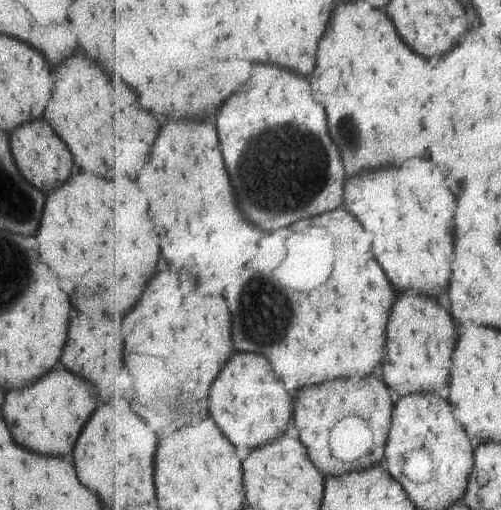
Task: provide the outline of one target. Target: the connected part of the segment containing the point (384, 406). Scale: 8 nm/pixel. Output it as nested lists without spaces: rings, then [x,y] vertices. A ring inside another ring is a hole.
[[[370,376],[366,380],[362,380],[360,384],[350,384],[350,382],[326,382],[318,388],[306,388],[306,392],[300,392],[298,400],[293,404],[293,428],[298,430],[298,438],[306,445],[309,452],[310,460],[325,474],[325,476],[341,477],[342,475],[352,472],[356,466],[370,469],[378,466],[384,460],[384,448],[386,442],[389,442],[390,428],[392,424],[392,410],[394,410],[394,402],[390,398],[390,390],[388,386],[376,378]],[[346,416],[360,416],[364,420],[370,422],[372,430],[376,432],[376,458],[374,454],[364,456],[363,461],[353,465],[344,464],[342,460],[336,460],[332,450],[330,450],[330,432],[332,428]]]

